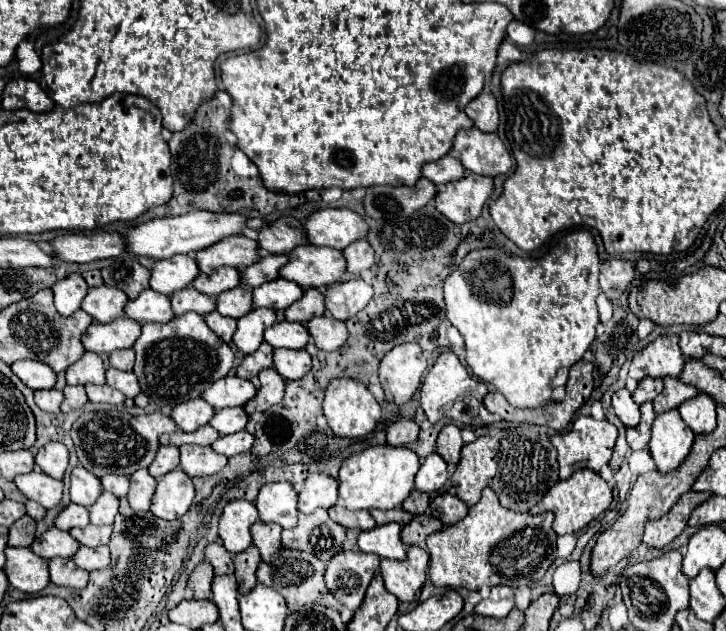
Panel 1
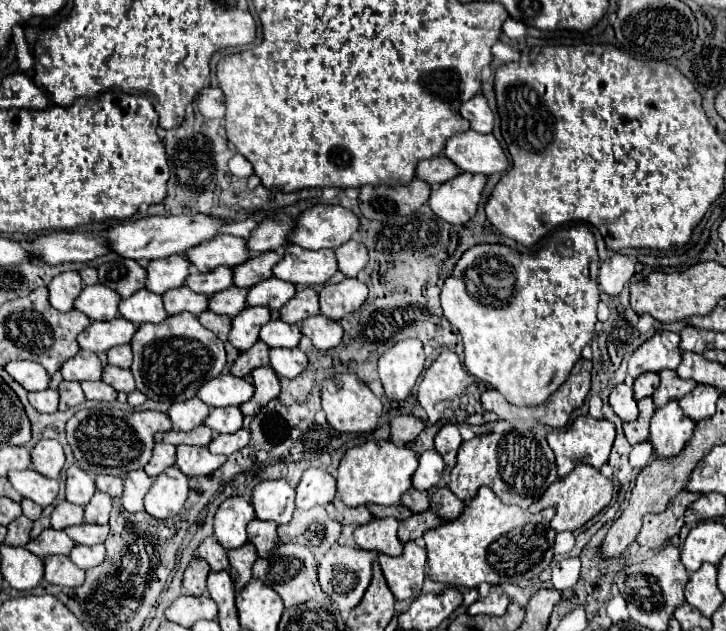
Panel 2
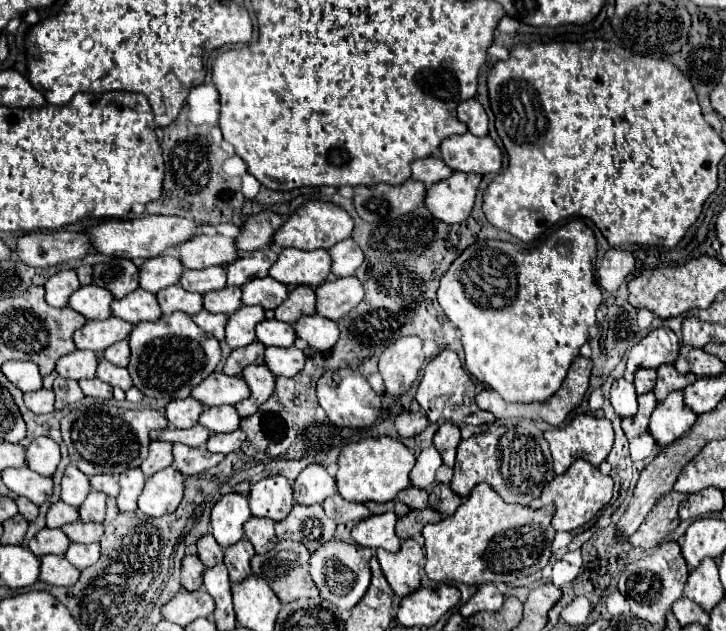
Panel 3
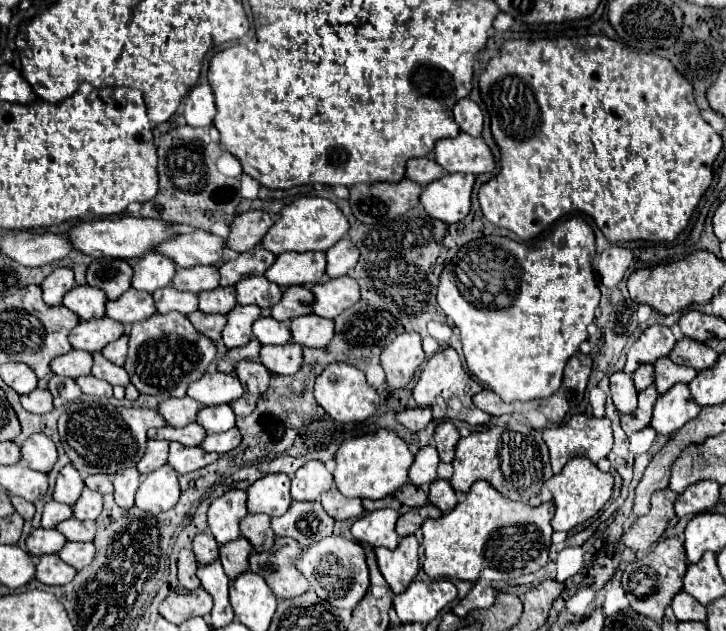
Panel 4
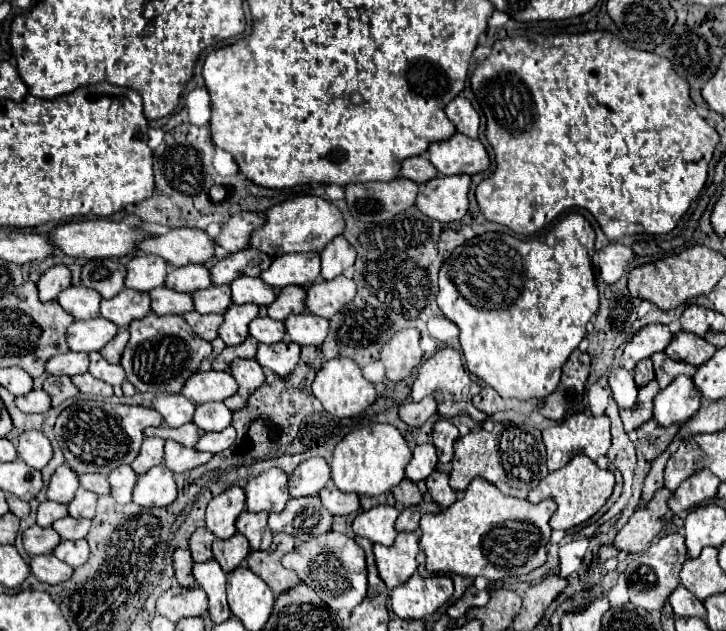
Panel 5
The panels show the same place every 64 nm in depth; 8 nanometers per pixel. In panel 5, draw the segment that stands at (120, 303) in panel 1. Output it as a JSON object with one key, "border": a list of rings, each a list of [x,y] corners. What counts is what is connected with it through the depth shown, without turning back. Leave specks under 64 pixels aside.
{"border":[[[70,286],[60,292],[56,300],[68,314],[72,314],[76,320],[88,320],[100,316],[100,302],[102,296],[92,292],[92,288],[84,286]]]}

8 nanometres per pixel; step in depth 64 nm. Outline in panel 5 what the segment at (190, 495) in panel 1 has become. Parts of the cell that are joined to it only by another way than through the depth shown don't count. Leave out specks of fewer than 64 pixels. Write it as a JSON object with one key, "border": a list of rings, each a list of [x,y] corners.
{"border":[[[164,464],[150,468],[138,478],[134,488],[134,502],[142,508],[166,508],[178,496],[174,474]]]}

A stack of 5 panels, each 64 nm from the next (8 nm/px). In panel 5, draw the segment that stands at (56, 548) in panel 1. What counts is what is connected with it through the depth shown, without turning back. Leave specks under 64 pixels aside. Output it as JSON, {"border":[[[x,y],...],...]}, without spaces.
{"border":[[[32,526],[24,532],[24,548],[30,556],[36,554],[50,554],[54,552],[56,542],[60,542],[62,538],[54,532],[54,528],[40,528],[40,526]]]}

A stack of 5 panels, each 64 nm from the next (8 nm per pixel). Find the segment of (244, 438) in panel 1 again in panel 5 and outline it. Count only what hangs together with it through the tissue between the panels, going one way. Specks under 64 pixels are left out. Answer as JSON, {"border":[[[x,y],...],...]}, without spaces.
{"border":[[[228,426],[222,432],[204,432],[196,444],[196,450],[218,454],[218,452],[224,452],[226,448],[230,448],[234,444],[234,440],[236,440],[236,430],[232,426]]]}

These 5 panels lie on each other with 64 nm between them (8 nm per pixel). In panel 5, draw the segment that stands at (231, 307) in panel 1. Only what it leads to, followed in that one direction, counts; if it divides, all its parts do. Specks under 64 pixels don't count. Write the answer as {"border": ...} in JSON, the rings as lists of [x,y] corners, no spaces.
{"border":[[[212,286],[206,290],[198,290],[192,294],[194,306],[200,314],[224,314],[228,306],[232,304],[232,294],[230,286]]]}

